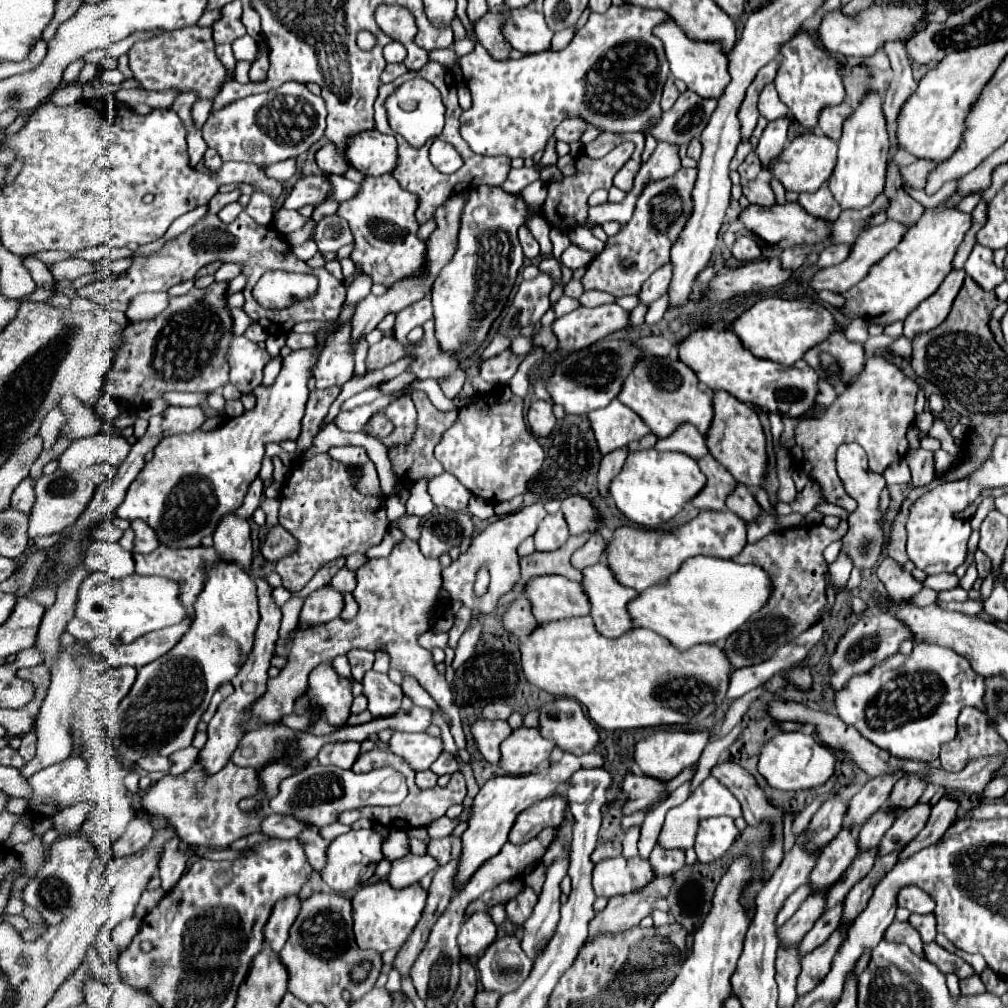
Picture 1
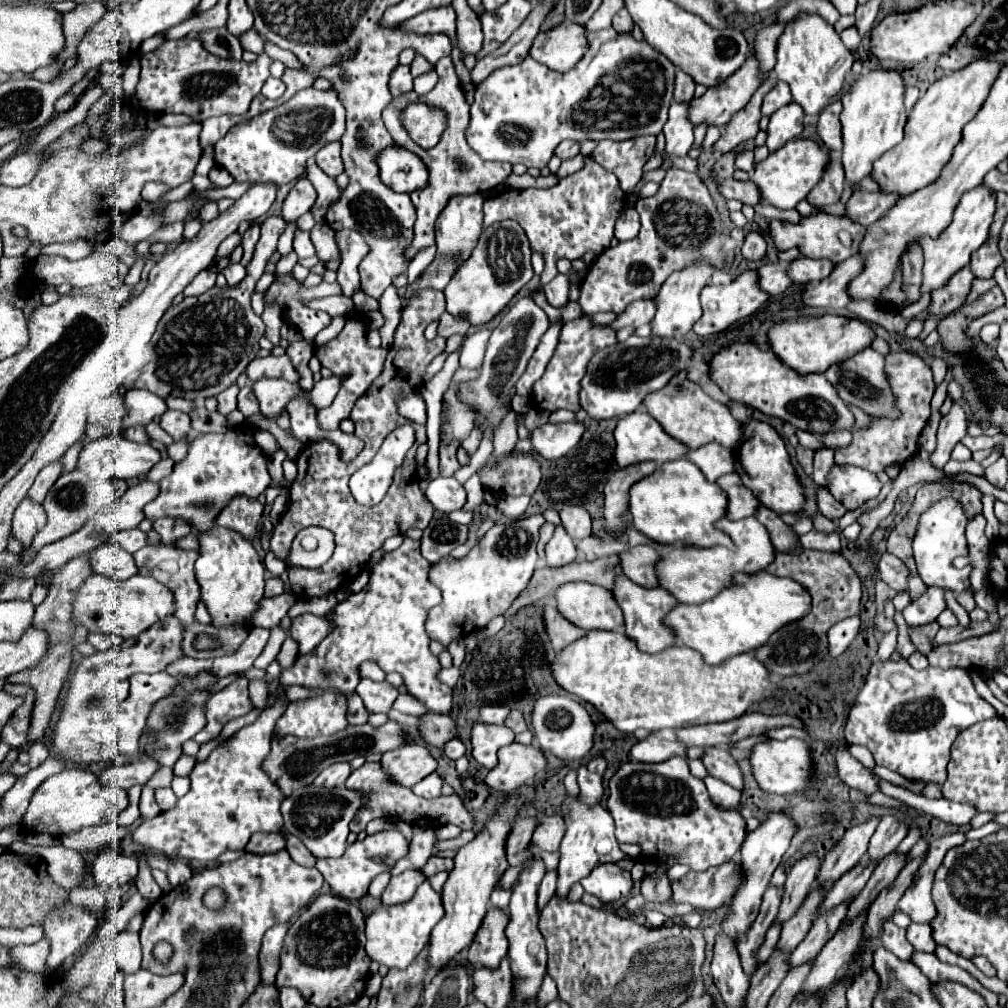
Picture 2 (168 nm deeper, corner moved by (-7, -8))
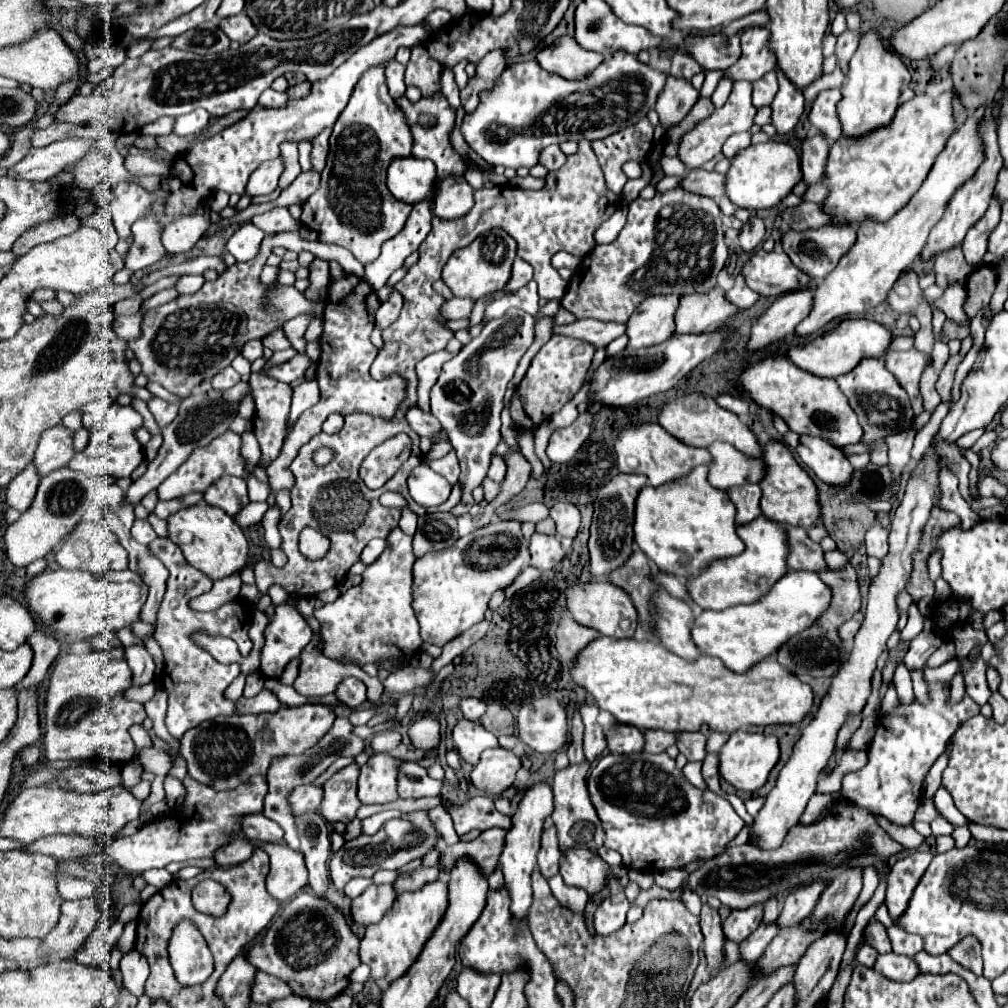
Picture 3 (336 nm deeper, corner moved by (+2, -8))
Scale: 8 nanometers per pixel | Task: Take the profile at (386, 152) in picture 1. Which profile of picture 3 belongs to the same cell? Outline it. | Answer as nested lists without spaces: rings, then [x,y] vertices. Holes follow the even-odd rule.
[[[413,157],[391,159],[387,167],[387,189],[403,203],[415,205],[435,191],[435,165]]]

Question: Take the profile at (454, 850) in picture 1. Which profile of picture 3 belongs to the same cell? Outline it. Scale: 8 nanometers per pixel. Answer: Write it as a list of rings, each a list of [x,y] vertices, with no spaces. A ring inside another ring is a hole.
[[[423,867],[423,869],[417,869],[417,871],[409,871],[409,873],[399,875],[393,885],[395,885],[397,893],[417,891],[417,889],[421,889],[425,883],[435,881],[437,875],[439,875],[439,869],[437,869],[437,867]]]

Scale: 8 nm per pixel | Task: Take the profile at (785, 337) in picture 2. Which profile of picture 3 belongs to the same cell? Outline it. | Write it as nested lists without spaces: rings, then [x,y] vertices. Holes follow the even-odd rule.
[[[843,319],[835,327],[823,331],[809,343],[793,345],[787,349],[787,357],[801,367],[803,371],[809,371],[817,377],[837,377],[845,371],[851,371],[863,357],[881,355],[891,341],[891,333],[869,319]]]

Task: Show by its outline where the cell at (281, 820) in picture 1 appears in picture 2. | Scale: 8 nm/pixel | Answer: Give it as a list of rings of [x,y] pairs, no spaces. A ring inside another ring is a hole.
[[[254,833],[246,845],[246,851],[254,853],[254,855],[276,853],[276,851],[284,849],[284,843],[286,843],[286,839],[282,833]]]

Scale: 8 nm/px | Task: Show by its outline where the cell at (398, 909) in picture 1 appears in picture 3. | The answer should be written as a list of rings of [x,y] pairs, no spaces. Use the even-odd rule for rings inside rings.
[[[431,881],[419,891],[401,893],[379,923],[367,925],[365,935],[361,939],[359,957],[361,963],[367,963],[371,967],[371,977],[385,979],[389,983],[399,979],[421,953],[425,941],[441,921],[445,909],[447,909],[447,883],[443,881]]]

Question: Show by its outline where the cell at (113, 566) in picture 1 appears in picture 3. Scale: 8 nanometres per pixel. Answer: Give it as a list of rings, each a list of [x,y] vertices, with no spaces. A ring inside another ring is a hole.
[[[81,523],[75,527],[75,531],[67,537],[63,547],[57,551],[57,563],[63,569],[81,569],[93,575],[107,575],[109,571],[127,569],[127,551],[119,545],[115,533],[111,533],[109,529],[101,525]]]

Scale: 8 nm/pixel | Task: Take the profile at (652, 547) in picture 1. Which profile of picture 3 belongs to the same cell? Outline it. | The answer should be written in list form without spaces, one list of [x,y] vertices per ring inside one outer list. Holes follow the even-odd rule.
[[[757,517],[747,525],[737,527],[737,535],[745,543],[745,551],[735,557],[725,559],[713,559],[709,567],[701,571],[701,575],[687,577],[685,587],[689,591],[689,597],[695,605],[701,609],[727,609],[733,605],[743,603],[755,603],[769,587],[787,571],[787,539],[785,531],[767,517]]]

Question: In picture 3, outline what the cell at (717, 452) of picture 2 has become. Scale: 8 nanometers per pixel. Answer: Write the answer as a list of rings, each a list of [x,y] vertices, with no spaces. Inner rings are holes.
[[[711,443],[705,447],[711,455],[709,467],[709,483],[717,489],[727,489],[731,485],[743,485],[743,483],[757,483],[763,475],[763,463],[755,457],[741,455],[733,445],[729,443]]]

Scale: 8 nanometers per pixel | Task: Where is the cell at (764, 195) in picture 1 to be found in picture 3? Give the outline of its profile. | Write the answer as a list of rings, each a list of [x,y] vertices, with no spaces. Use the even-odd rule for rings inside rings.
[[[691,171],[685,179],[683,179],[683,187],[697,193],[697,195],[705,195],[711,199],[719,199],[725,195],[727,189],[727,179],[725,175],[719,175],[715,171]]]

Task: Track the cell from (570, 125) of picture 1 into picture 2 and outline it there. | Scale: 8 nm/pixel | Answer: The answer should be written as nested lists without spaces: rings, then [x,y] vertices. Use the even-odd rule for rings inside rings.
[[[562,141],[554,151],[554,155],[560,157],[562,161],[574,159],[578,153],[580,153],[580,143],[576,143],[576,141]]]

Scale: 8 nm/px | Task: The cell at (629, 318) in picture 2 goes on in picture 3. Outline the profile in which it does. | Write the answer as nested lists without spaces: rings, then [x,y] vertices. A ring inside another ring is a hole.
[[[581,319],[571,325],[563,327],[553,327],[553,333],[565,333],[569,337],[583,339],[587,343],[593,343],[593,347],[605,347],[613,339],[625,333],[625,323],[615,323],[615,321],[597,321],[597,319]]]

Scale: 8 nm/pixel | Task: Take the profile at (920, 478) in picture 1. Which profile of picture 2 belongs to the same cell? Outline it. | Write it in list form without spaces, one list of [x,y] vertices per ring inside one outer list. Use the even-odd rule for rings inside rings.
[[[954,403],[950,413],[946,417],[942,417],[940,421],[940,429],[938,429],[938,447],[932,453],[930,461],[934,467],[942,469],[946,465],[946,461],[950,459],[950,453],[954,449],[954,445],[966,435],[966,411],[962,405]]]

